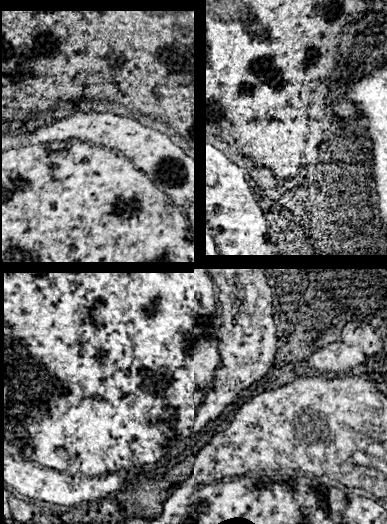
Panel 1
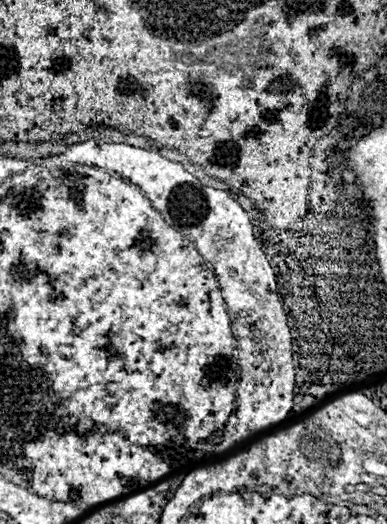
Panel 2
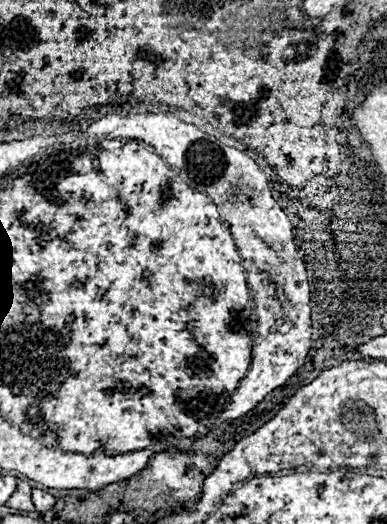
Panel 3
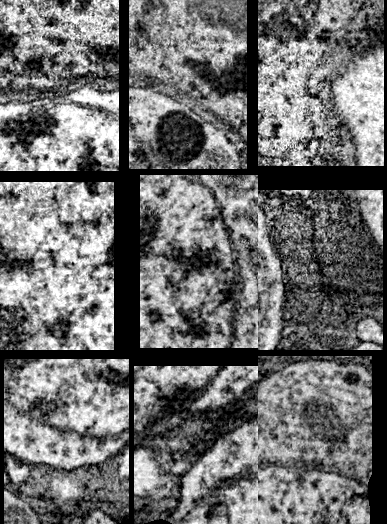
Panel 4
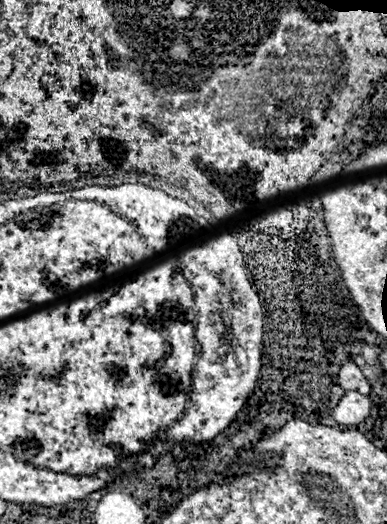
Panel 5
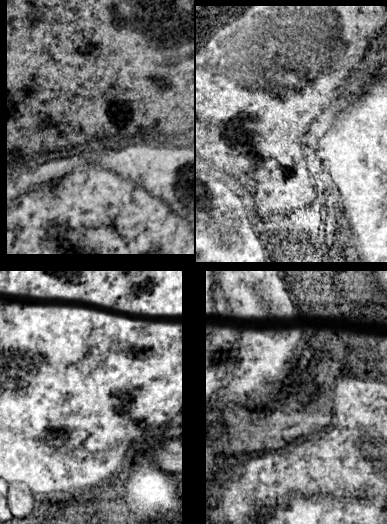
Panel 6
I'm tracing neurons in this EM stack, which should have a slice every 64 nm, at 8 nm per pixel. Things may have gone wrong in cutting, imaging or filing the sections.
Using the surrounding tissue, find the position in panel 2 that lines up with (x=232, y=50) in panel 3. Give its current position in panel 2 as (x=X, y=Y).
(x=219, y=85)

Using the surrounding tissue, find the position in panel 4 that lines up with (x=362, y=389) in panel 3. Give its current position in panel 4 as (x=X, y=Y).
(x=322, y=386)

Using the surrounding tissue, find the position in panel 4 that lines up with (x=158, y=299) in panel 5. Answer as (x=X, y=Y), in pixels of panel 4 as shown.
(x=195, y=246)

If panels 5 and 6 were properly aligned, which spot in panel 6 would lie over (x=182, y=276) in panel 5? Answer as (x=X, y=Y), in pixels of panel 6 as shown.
(x=221, y=289)

